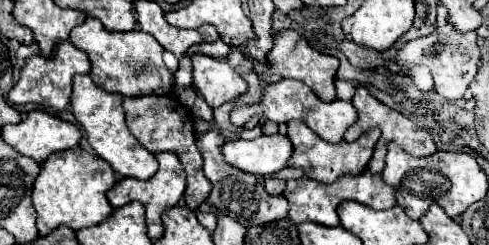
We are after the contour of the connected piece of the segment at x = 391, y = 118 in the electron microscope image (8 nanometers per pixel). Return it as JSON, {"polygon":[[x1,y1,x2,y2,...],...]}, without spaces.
{"polygon":[[357,87,357,93,355,93,355,97,351,99,351,103,353,103,353,107,357,109,359,119,357,119,355,125,351,125,351,127,347,129,345,141,355,141,355,139,359,139,361,133,365,133,367,129,373,129,373,127,379,127,379,129,381,129,381,137,379,137,379,141,377,141,377,145,375,145,375,153,373,153,373,157,371,157,371,161,369,161,369,171,371,171,371,173,381,173,381,171,383,171,383,167,385,167,385,147,387,147,389,141,395,141,401,149,405,149,405,151,407,151,409,155,413,155,413,157,427,157,427,155,433,155,433,153,437,151,437,147,435,147,431,135,429,135,425,129,417,127,411,119,403,117,401,113,389,109,387,105,383,105,381,101,377,101,375,97,371,97,365,87]]}

